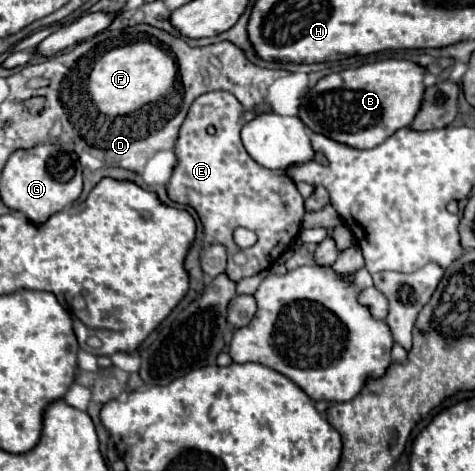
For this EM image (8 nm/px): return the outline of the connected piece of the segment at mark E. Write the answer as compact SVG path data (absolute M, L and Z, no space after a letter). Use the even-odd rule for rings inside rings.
M210 91L196 97L174 143L178 163L166 185L168 197L174 203L190 205L198 213L202 221L202 247L224 243L228 251L226 275L232 281L266 271L282 253L286 253L300 235L306 211L294 181L280 169L260 167L244 149L240 131L254 117L256 113L244 109L228 91ZM240 225L258 235L256 245L244 249L244 265L234 263L234 253L242 249L234 243L232 231Z

